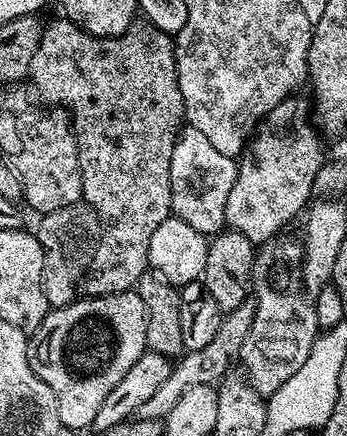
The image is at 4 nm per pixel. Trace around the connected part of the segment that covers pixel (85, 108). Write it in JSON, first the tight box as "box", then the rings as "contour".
{"box":[28,18,184,297],"contour":[[[59,18],[51,24],[47,23],[42,30],[40,46],[36,54],[32,56],[30,71],[28,73],[29,83],[34,83],[34,88],[46,99],[45,103],[50,106],[61,106],[72,113],[72,127],[74,137],[78,139],[78,165],[82,175],[82,200],[92,209],[98,220],[100,239],[98,247],[94,249],[94,257],[90,268],[86,271],[84,281],[84,292],[87,297],[111,296],[121,292],[131,291],[137,285],[140,277],[150,268],[148,262],[148,242],[152,242],[152,233],[160,222],[167,220],[172,214],[170,203],[172,202],[172,150],[178,141],[178,134],[184,127],[184,102],[178,85],[178,71],[176,70],[176,58],[174,57],[175,41],[171,33],[161,32],[156,26],[149,22],[135,22],[130,25],[129,30],[123,36],[93,36],[82,28],[77,28],[70,20]]]}

